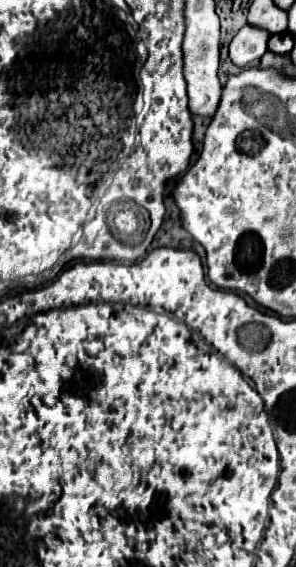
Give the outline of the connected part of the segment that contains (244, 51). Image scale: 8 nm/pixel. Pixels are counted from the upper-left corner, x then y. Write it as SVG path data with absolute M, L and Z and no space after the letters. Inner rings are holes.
M245 25L229 45L229 59L233 61L233 65L245 69L249 63L263 57L263 53L267 51L267 41L267 31Z

